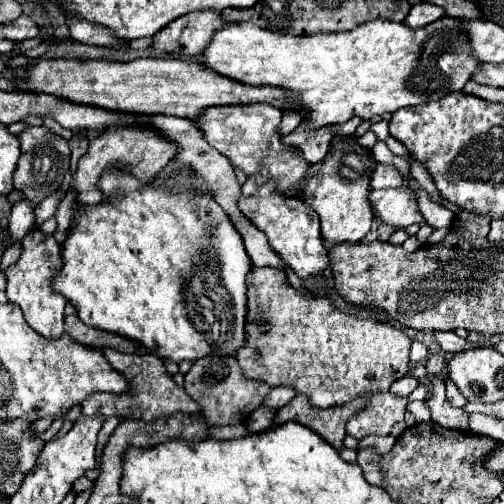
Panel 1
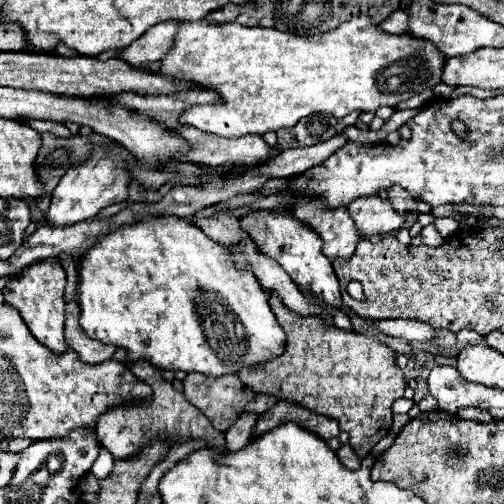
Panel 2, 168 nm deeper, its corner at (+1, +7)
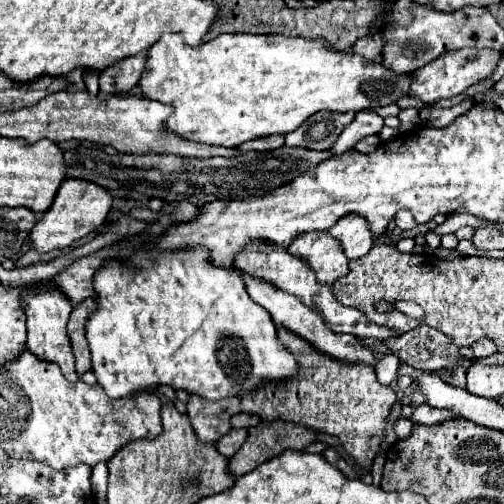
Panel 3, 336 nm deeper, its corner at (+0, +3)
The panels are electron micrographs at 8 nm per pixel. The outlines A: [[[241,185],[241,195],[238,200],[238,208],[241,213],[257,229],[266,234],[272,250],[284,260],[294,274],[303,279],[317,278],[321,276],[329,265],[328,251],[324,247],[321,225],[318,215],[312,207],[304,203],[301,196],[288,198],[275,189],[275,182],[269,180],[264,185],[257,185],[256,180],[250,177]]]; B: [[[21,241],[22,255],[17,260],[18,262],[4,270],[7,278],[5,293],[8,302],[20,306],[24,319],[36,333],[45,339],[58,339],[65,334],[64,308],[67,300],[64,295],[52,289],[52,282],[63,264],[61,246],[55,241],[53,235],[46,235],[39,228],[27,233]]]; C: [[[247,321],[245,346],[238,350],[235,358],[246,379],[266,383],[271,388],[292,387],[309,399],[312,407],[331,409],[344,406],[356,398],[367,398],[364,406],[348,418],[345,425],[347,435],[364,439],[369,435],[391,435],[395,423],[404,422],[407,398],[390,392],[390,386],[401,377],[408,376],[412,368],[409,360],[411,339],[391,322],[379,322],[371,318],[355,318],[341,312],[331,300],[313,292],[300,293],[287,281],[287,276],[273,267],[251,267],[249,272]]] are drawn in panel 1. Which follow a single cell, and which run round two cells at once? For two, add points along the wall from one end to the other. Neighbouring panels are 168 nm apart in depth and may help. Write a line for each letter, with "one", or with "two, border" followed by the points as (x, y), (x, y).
A: one
B: one
C: one

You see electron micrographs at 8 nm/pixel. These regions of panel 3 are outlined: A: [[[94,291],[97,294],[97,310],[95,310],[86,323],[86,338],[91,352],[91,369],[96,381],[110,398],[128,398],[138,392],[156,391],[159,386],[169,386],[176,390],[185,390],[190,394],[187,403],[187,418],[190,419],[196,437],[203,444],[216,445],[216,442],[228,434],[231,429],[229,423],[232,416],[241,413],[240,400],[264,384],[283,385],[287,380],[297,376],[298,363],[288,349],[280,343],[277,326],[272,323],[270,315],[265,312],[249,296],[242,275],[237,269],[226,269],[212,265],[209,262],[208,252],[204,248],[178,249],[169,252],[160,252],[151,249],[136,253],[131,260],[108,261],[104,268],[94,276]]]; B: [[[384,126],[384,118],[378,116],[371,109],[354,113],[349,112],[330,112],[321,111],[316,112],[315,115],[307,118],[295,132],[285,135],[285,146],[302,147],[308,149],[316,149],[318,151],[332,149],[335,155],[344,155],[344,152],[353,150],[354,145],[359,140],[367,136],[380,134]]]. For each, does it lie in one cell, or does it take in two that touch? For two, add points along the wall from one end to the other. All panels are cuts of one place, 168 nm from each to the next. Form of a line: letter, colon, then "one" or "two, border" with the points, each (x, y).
A: two, border (190, 395), (194, 393), (210, 400), (222, 399), (231, 395), (236, 395), (240, 398)
B: two, border (356, 113), (339, 134), (331, 148)

